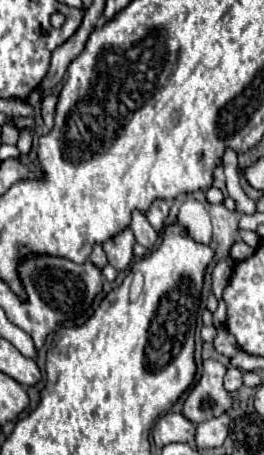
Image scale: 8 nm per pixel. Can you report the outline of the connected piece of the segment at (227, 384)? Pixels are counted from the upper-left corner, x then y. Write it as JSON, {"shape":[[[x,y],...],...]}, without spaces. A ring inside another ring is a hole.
{"shape":[[[230,366],[228,372],[226,372],[226,376],[224,376],[224,388],[228,392],[234,392],[240,386],[242,386],[242,370],[236,368],[236,366]]]}

